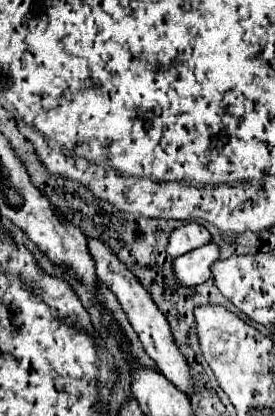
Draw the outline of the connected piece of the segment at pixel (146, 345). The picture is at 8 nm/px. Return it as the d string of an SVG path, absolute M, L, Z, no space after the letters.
M87 237L87 249L89 249L89 255L93 257L95 261L95 269L97 269L97 277L117 295L129 323L133 325L135 333L139 335L141 343L143 343L143 349L147 351L147 355L157 363L157 369L181 391L185 393L189 399L193 397L195 389L193 389L193 375L189 371L189 365L187 365L187 359L183 357L183 353L179 351L175 339L173 339L173 333L169 329L169 323L165 319L165 315L159 311L159 307L155 305L155 301L151 299L149 291L141 285L141 281L125 267L125 263L119 259L119 255L107 245L103 243L101 239L93 239L93 237Z

